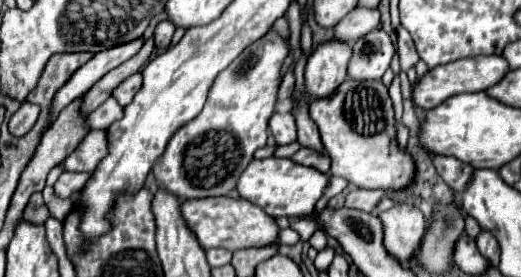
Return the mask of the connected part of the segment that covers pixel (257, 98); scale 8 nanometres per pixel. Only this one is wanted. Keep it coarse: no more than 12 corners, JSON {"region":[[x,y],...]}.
{"region":[[288,42],[220,72],[154,164],[180,200],[226,196],[266,146]]}

